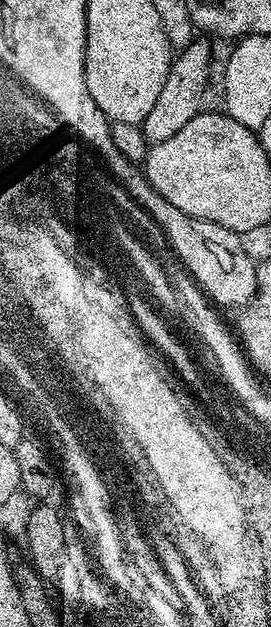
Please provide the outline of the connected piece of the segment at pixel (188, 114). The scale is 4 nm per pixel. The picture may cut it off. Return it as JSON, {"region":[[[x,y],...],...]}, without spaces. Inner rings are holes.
{"region":[[[204,36],[193,37],[189,46],[183,47],[173,57],[170,72],[166,76],[166,84],[162,84],[162,92],[158,92],[158,100],[154,100],[154,108],[150,108],[150,116],[142,123],[144,139],[150,144],[170,140],[174,132],[179,132],[194,116],[201,113],[200,101],[204,98],[204,89],[208,86],[208,65],[212,62],[212,46]]]}

